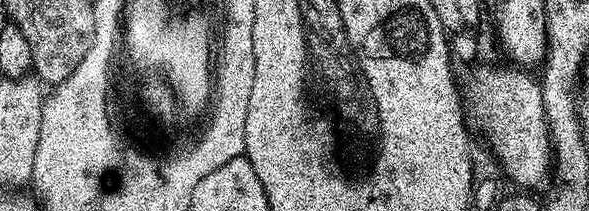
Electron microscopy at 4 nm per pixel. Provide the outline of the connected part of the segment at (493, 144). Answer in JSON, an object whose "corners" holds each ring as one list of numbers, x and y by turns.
{"corners":[[515,67,511,72,477,72,477,76,468,76,477,84,481,100,489,100,489,112,485,112,485,104,477,104,481,112,473,112,473,104,469,104,469,113,465,116,477,120,477,134,497,155,500,171,522,184,525,187,522,189,533,190,529,188,539,187,551,176,551,135,540,83,525,72,528,71]]}

